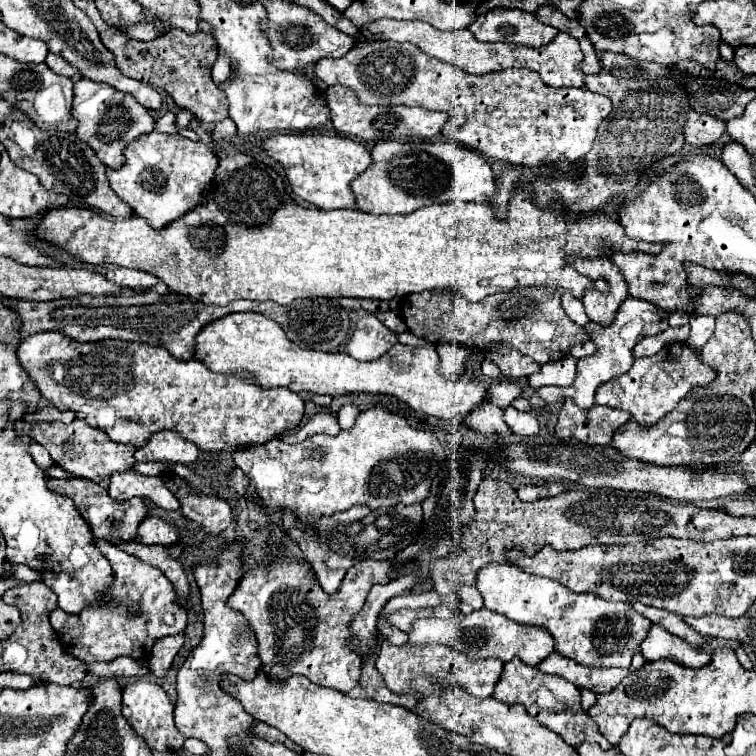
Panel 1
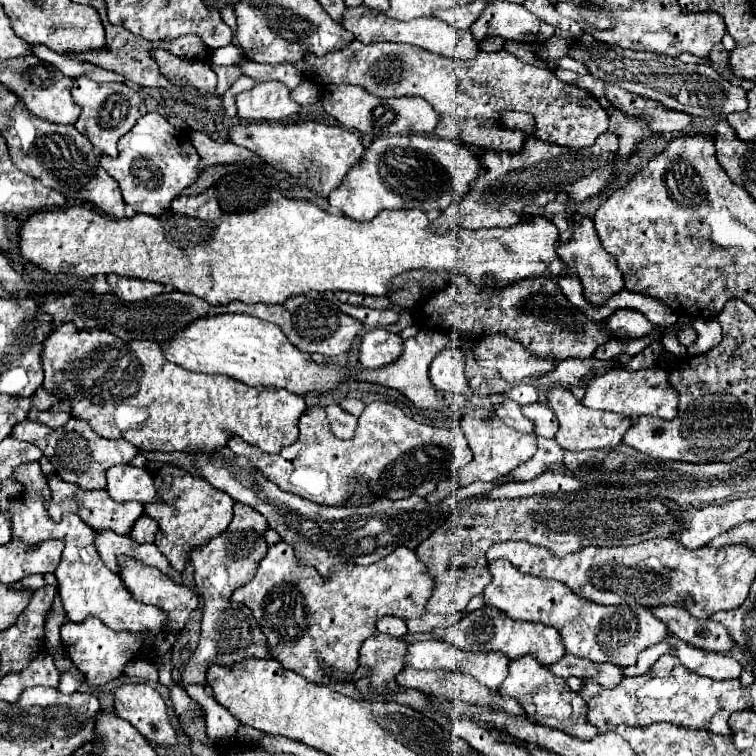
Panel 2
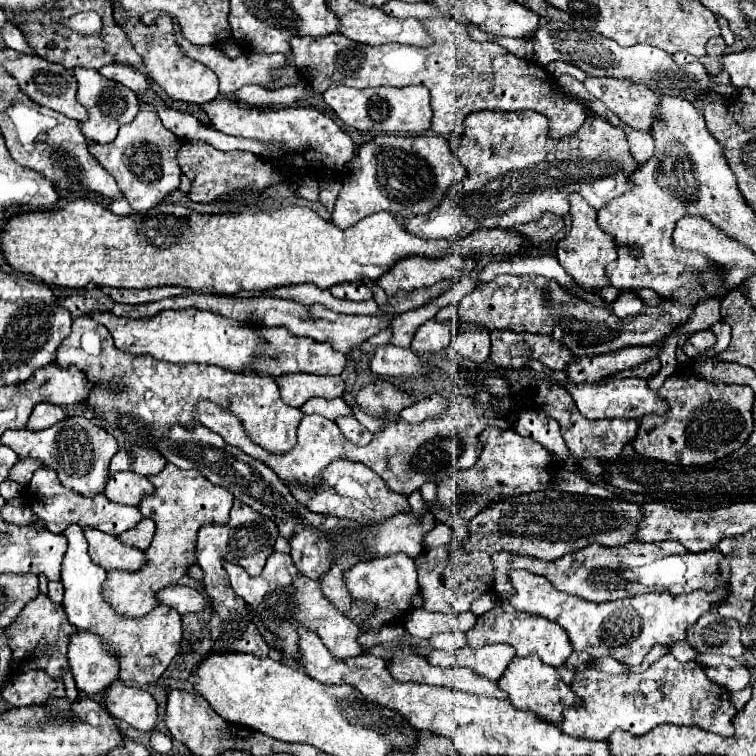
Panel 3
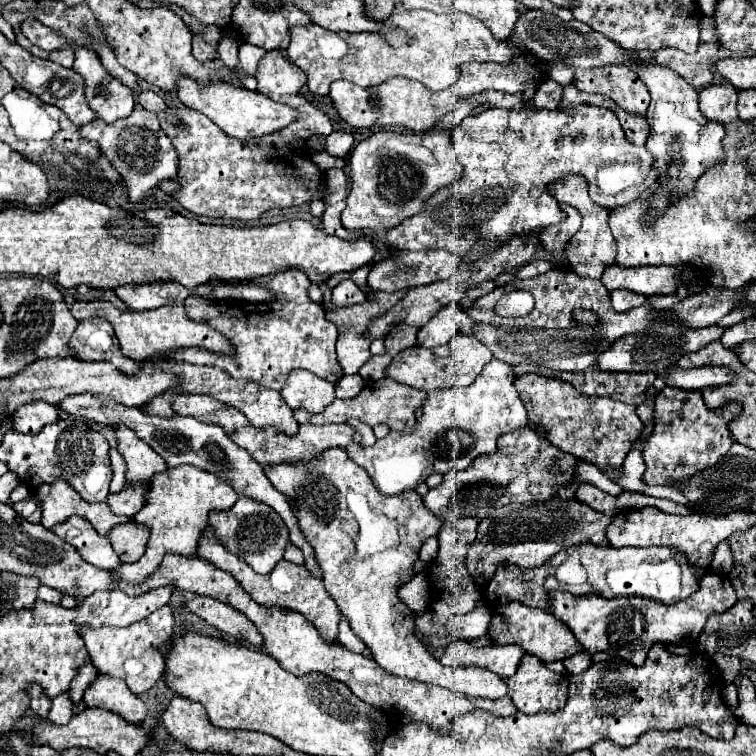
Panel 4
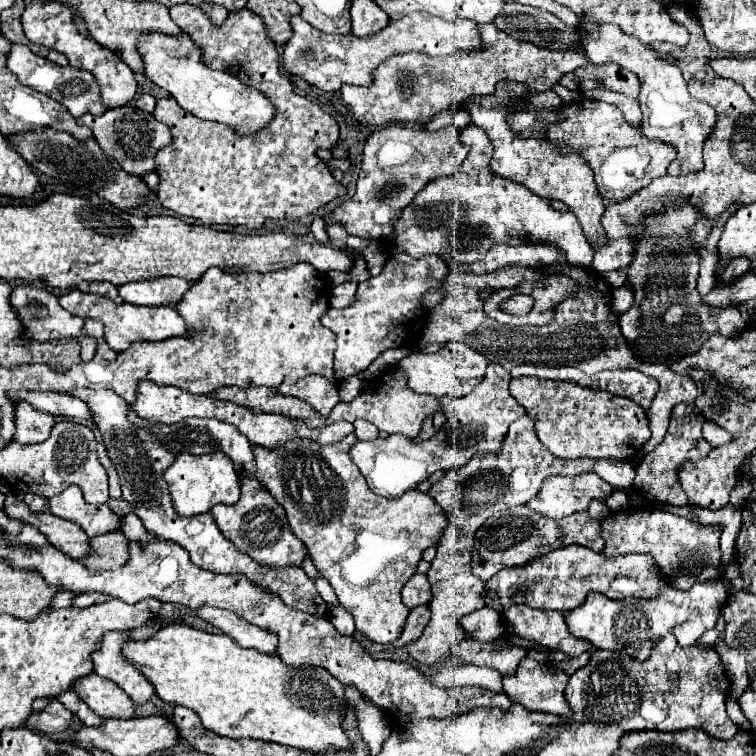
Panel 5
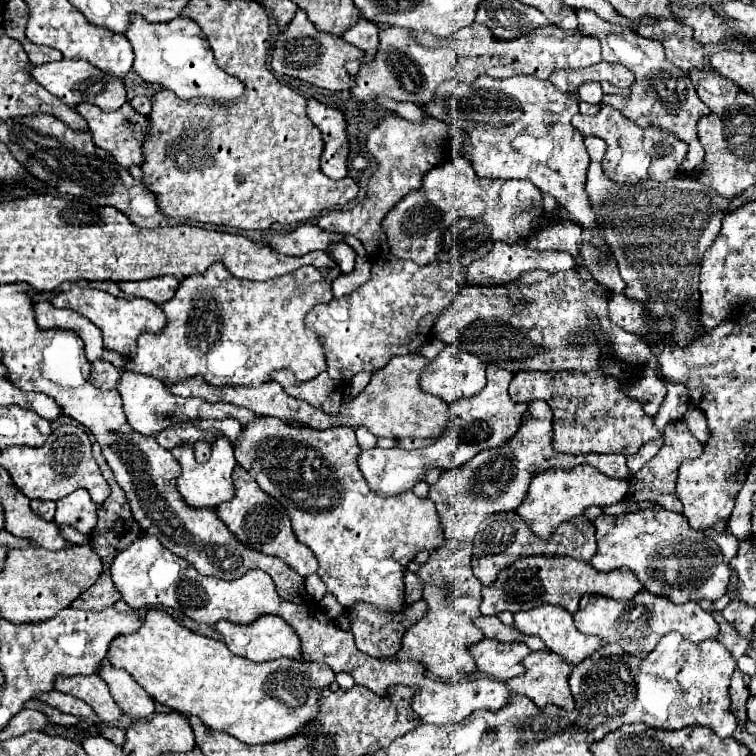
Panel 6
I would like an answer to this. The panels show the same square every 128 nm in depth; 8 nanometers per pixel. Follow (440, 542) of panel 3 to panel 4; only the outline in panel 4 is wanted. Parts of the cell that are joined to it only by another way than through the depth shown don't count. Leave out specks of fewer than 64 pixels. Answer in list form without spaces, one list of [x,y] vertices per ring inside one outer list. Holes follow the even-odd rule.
[[[430,538],[428,542],[424,542],[422,550],[420,550],[420,560],[424,560],[426,564],[430,564],[438,554],[438,540],[436,538]]]

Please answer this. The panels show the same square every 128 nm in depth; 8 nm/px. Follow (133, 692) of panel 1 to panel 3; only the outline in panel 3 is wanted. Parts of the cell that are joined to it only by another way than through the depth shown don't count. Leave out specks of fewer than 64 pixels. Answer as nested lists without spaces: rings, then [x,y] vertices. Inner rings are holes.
[[[116,680],[108,686],[104,702],[112,716],[128,722],[136,730],[154,730],[158,724],[158,706],[152,694],[142,688],[134,688]]]

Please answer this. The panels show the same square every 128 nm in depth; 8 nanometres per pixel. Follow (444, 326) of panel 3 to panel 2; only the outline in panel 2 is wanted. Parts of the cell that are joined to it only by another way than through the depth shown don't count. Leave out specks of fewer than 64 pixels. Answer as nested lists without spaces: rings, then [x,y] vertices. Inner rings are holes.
[[[420,330],[414,338],[408,338],[404,342],[404,354],[400,356],[400,360],[380,368],[380,370],[358,372],[356,378],[364,380],[364,382],[376,382],[376,384],[384,384],[388,388],[394,388],[394,390],[402,392],[404,396],[408,396],[408,400],[416,408],[422,408],[422,410],[446,410],[444,396],[438,394],[438,390],[432,386],[432,382],[428,378],[428,368],[430,368],[430,362],[434,360],[434,356],[449,343],[450,336],[446,332],[440,332],[440,330]]]

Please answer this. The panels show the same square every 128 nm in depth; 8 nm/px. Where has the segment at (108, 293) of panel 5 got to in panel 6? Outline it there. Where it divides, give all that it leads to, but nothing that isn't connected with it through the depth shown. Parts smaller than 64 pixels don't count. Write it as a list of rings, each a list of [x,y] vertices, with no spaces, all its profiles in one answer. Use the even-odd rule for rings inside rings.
[[[91,281],[88,283],[90,287],[96,288],[105,292],[108,292],[112,295],[114,295],[117,298],[126,298],[129,299],[130,296],[122,292],[118,288],[118,285],[115,282],[112,281]]]

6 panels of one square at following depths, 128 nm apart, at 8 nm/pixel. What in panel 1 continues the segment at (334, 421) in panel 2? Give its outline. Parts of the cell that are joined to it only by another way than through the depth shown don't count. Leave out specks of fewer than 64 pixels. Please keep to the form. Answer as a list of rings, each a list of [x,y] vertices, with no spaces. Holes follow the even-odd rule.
[[[318,412],[318,414],[314,414],[308,422],[306,422],[306,426],[302,426],[298,432],[294,432],[294,434],[286,434],[286,436],[282,436],[282,440],[286,442],[286,444],[298,444],[298,442],[302,442],[302,440],[306,440],[306,438],[310,438],[310,436],[314,436],[314,434],[330,434],[330,436],[336,436],[336,434],[340,434],[342,432],[342,428],[340,428],[340,424],[338,424],[338,416],[334,414],[334,412]]]

